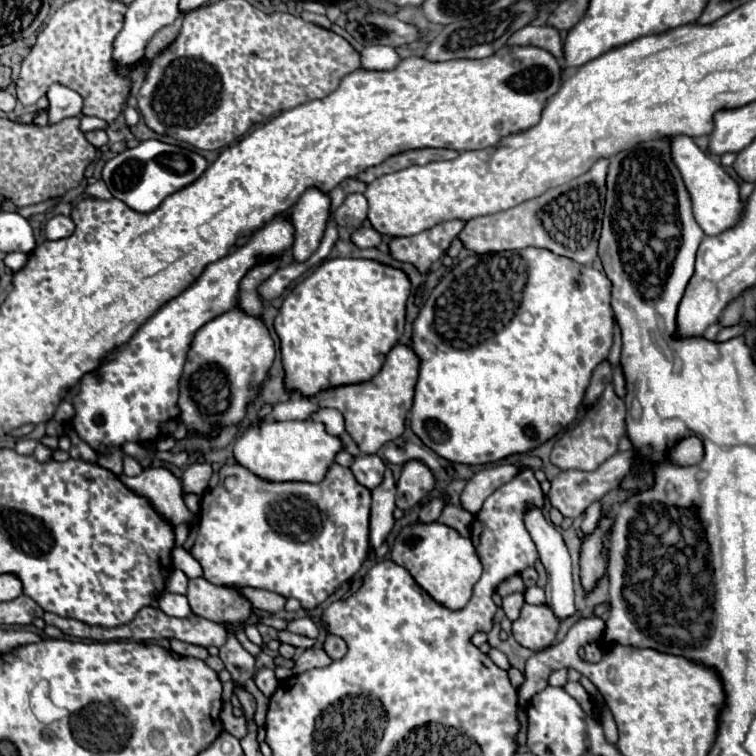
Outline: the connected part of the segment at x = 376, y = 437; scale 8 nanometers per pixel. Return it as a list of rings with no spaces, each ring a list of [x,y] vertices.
[[[395,345],[381,371],[367,383],[329,389],[317,395],[319,407],[335,407],[345,417],[347,433],[357,441],[363,455],[373,455],[383,443],[397,439],[405,431],[405,417],[413,403],[413,391],[419,377],[419,357],[411,345]]]

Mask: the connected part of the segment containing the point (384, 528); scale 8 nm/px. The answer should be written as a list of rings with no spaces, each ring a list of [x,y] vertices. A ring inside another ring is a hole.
[[[387,469],[385,481],[373,491],[373,503],[371,503],[371,531],[369,531],[369,545],[371,549],[379,549],[379,545],[385,541],[385,537],[391,533],[395,525],[395,481],[391,477],[391,471]]]

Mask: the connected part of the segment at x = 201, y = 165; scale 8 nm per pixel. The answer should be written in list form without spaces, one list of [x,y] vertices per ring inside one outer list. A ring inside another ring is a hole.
[[[149,139],[133,149],[121,151],[111,161],[107,161],[103,167],[103,181],[115,199],[139,213],[149,213],[155,211],[167,195],[193,183],[205,169],[207,161],[195,151]]]

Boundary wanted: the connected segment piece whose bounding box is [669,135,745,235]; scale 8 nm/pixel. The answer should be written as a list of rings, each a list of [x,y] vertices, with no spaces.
[[[675,135],[669,139],[673,161],[679,167],[693,201],[693,215],[701,225],[701,229],[705,231],[705,235],[719,235],[727,231],[727,227],[735,227],[735,223],[739,223],[739,211],[743,211],[745,203],[739,195],[739,183],[719,163],[715,163],[707,153],[703,153],[691,137]]]

